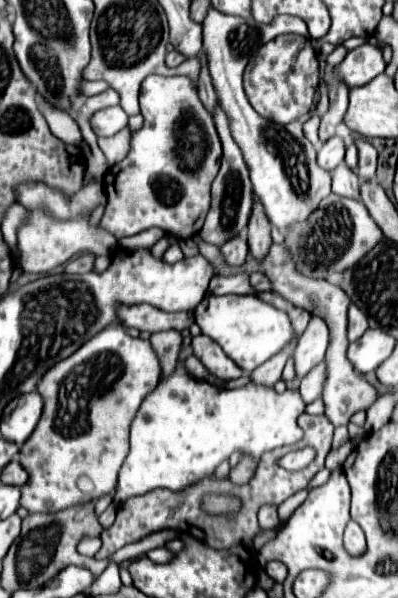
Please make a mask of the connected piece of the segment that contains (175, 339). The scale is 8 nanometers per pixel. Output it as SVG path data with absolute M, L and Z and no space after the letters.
M176 330L156 332L156 334L150 336L150 344L152 344L158 360L162 362L162 376L160 376L160 380L164 380L166 376L170 376L170 372L174 372L174 368L178 364L182 336Z

